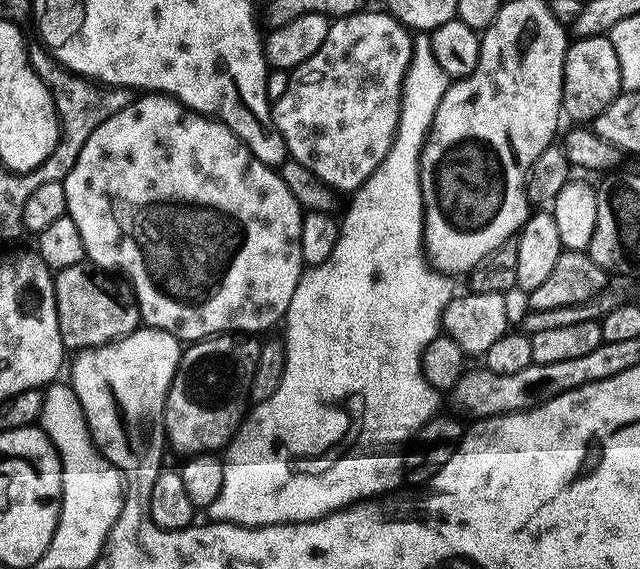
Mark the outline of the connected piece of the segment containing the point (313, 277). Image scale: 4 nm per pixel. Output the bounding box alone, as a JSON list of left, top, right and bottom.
[209,32,452,528]

